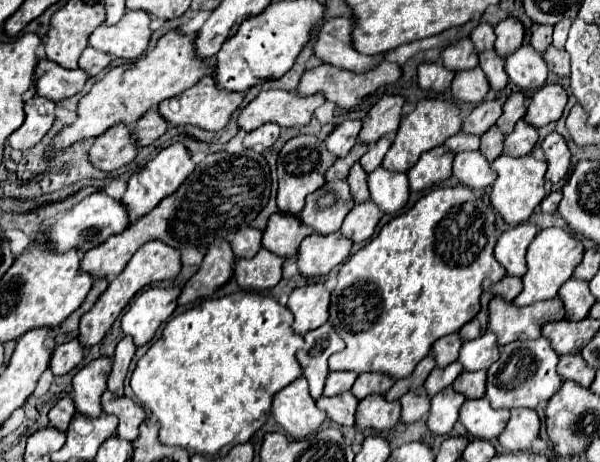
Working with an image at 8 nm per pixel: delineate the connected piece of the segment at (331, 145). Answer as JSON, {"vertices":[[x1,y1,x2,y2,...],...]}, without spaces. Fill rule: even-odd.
{"vertices":[[346,119,342,121,328,137,326,137,326,147,330,153,336,157,344,157,358,141,358,133,362,129,360,119]]}

